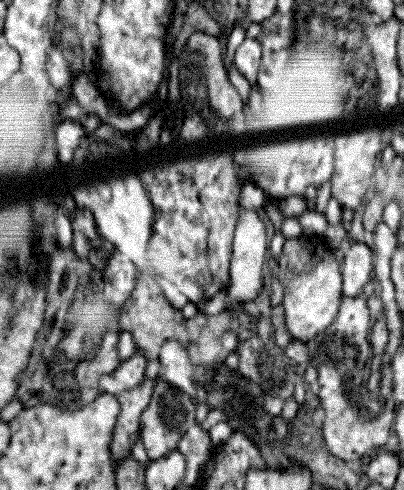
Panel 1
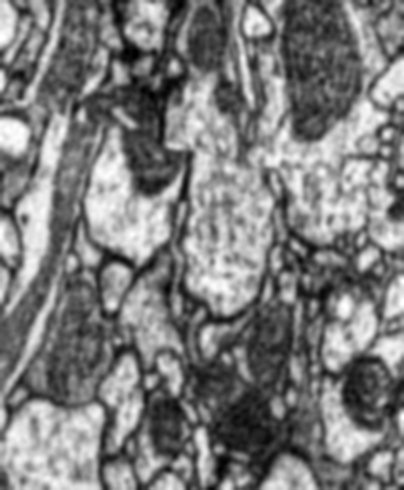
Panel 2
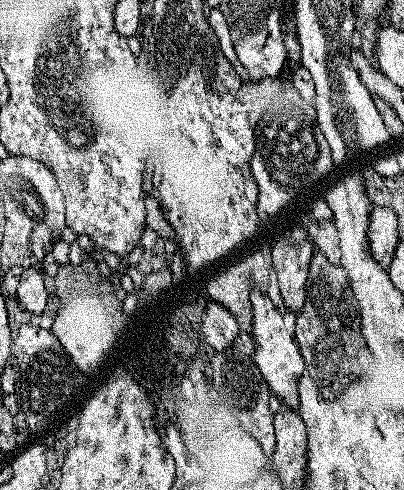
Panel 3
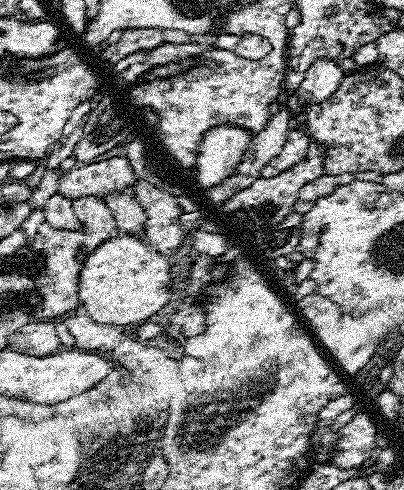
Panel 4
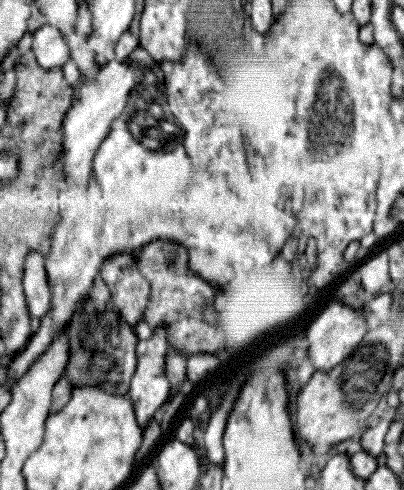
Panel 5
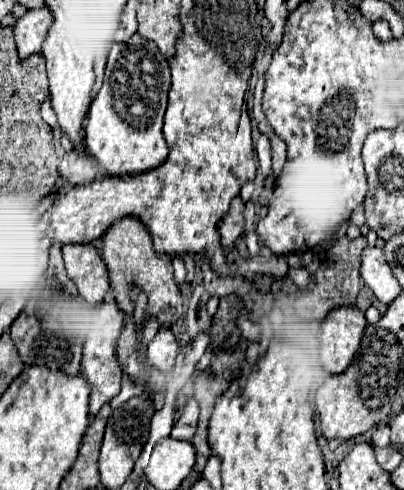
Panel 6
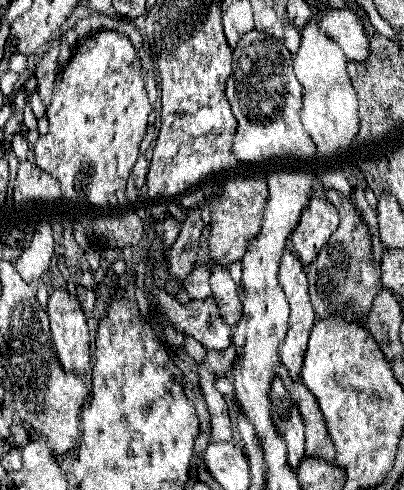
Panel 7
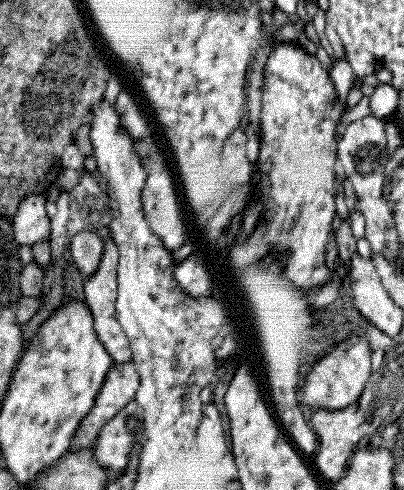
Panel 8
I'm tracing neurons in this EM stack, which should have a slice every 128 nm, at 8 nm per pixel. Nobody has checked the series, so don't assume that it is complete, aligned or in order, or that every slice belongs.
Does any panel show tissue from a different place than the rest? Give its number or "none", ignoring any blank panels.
4

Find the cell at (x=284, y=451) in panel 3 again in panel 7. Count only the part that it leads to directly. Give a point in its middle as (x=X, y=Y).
(x=317, y=443)

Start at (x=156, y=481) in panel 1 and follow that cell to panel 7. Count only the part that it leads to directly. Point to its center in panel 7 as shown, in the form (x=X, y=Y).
(x=225, y=463)

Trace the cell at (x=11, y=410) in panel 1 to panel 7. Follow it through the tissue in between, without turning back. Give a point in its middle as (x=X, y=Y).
(x=383, y=321)

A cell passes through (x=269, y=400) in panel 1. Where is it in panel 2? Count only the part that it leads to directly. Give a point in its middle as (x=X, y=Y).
(x=278, y=407)

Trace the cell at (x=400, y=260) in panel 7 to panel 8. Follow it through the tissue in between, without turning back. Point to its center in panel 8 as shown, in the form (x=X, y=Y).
(x=42, y=252)

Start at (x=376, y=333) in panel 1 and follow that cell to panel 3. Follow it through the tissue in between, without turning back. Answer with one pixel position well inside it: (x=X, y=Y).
(x=7, y=378)

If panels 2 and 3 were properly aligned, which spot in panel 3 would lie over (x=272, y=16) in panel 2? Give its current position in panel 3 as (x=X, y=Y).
(x=107, y=19)

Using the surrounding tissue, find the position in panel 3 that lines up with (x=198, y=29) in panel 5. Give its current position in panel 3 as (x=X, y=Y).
(x=213, y=50)

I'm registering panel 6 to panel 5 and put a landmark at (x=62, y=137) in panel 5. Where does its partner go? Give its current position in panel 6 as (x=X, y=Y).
(x=47, y=134)

